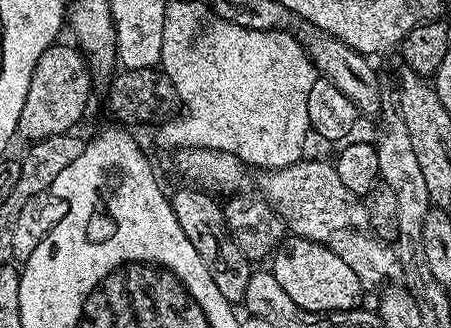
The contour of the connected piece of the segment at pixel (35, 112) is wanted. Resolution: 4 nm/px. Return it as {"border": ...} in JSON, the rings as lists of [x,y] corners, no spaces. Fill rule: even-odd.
{"border":[[[74,45],[50,46],[41,60],[37,60],[33,80],[29,80],[29,96],[25,96],[25,104],[21,107],[18,137],[32,143],[74,131],[91,102],[91,86],[93,79],[87,59]]]}

